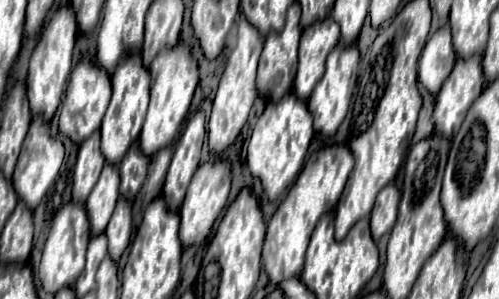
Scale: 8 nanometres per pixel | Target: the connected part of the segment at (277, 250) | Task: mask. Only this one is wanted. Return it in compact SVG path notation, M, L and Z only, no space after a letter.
M332 145L317 152L316 160L308 159L305 168L301 170L297 182L291 186L285 200L279 204L277 212L267 224L267 236L263 246L263 264L271 280L281 282L301 272L305 250L309 246L311 232L321 218L321 214L329 212L347 182L347 176L353 169L353 155L348 145Z

